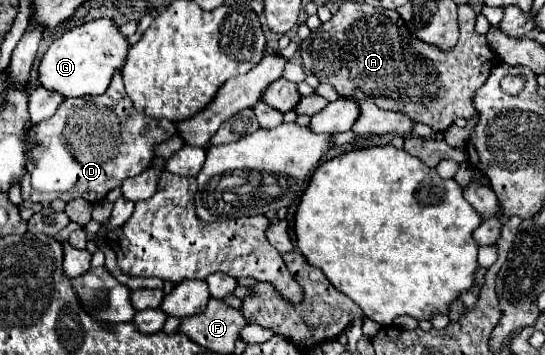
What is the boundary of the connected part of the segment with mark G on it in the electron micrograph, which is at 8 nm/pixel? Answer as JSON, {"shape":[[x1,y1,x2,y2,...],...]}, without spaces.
{"shape":[[100,18,100,20,84,22,50,44,38,68,40,84,48,90,56,90,64,94,66,98,104,94,112,80,112,74,116,70,122,70,124,60,128,56,128,48,130,48,128,36,120,32,114,20]]}

